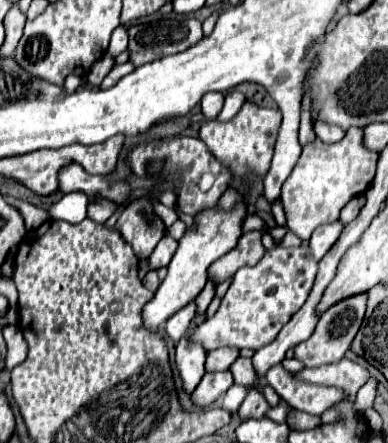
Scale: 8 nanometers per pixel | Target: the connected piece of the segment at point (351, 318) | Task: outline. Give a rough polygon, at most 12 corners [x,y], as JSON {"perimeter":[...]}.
{"perimeter":[[368,294],[330,306],[294,348],[306,368],[340,362],[366,312]]}

